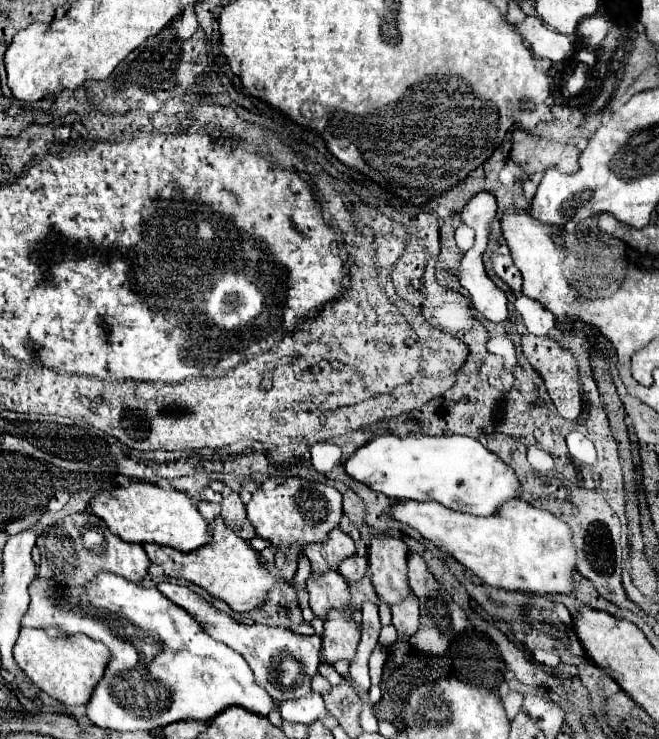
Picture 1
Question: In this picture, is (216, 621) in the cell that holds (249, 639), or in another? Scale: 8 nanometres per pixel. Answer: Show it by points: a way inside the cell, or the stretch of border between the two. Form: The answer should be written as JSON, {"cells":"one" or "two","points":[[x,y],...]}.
{"cells":"one","points":[[233,631]]}

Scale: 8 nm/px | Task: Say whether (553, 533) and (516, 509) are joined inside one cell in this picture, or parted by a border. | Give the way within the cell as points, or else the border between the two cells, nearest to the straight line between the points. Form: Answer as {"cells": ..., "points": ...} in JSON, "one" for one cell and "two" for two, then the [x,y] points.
{"cells":"one","points":[[541,518]]}

